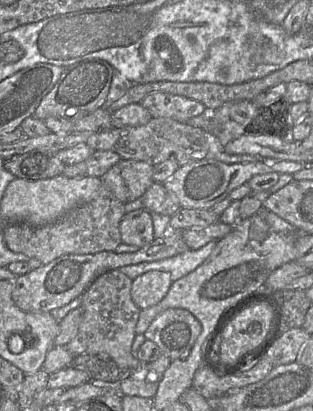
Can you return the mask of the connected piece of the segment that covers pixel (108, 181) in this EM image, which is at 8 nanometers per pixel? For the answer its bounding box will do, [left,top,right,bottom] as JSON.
[99,160,154,204]

